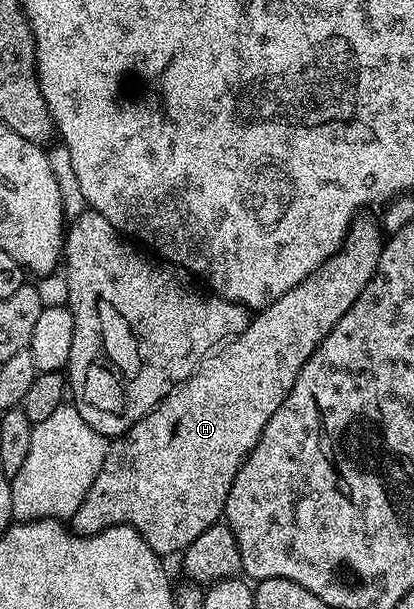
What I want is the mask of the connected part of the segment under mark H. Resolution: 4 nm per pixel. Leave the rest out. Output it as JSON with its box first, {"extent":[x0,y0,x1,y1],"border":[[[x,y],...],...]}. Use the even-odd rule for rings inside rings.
{"extent":[71,216,383,556],"border":[[[358,216],[353,219],[353,223],[349,226],[349,235],[345,238],[345,243],[318,270],[311,272],[311,276],[307,276],[307,280],[303,280],[295,288],[291,288],[291,292],[279,296],[279,300],[275,300],[270,306],[266,306],[264,310],[254,313],[243,332],[239,332],[234,338],[228,339],[228,341],[212,351],[209,357],[201,361],[197,371],[186,382],[182,382],[180,386],[175,387],[150,414],[144,414],[126,434],[121,435],[120,438],[112,443],[106,459],[103,460],[102,470],[95,477],[95,482],[91,486],[90,491],[87,492],[86,499],[83,500],[78,510],[73,514],[71,526],[76,533],[80,535],[98,534],[112,526],[130,526],[135,528],[135,532],[139,532],[139,536],[143,536],[143,540],[147,540],[147,544],[159,556],[166,556],[165,554],[180,555],[192,544],[195,536],[203,536],[203,532],[207,532],[207,528],[216,526],[222,521],[225,505],[227,504],[227,496],[231,492],[231,484],[235,480],[239,468],[245,463],[246,456],[255,448],[263,428],[267,428],[267,420],[271,420],[271,416],[275,416],[275,408],[279,408],[279,404],[283,404],[283,400],[287,400],[287,396],[291,392],[291,388],[295,384],[303,364],[307,364],[307,360],[315,352],[317,345],[329,335],[331,328],[335,328],[335,324],[339,324],[339,320],[343,320],[347,308],[351,308],[351,304],[355,304],[355,300],[359,300],[363,288],[367,288],[367,284],[373,278],[373,273],[379,264],[379,256],[381,255],[383,230],[374,219],[373,223],[371,219],[365,217]]]}

